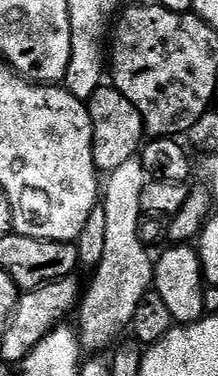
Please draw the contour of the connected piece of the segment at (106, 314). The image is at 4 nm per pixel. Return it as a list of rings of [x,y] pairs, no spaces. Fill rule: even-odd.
[[[132,158],[118,168],[107,172],[102,183],[102,210],[106,213],[106,249],[102,261],[94,268],[96,275],[88,292],[83,292],[80,307],[80,345],[85,352],[100,353],[103,347],[111,348],[121,338],[120,334],[131,328],[132,319],[144,295],[154,287],[154,259],[149,248],[137,237],[142,212],[142,189],[150,182],[142,161]],[[84,299],[84,304],[83,303]],[[113,342],[113,343],[112,343]],[[112,343],[112,344],[111,344]]]

